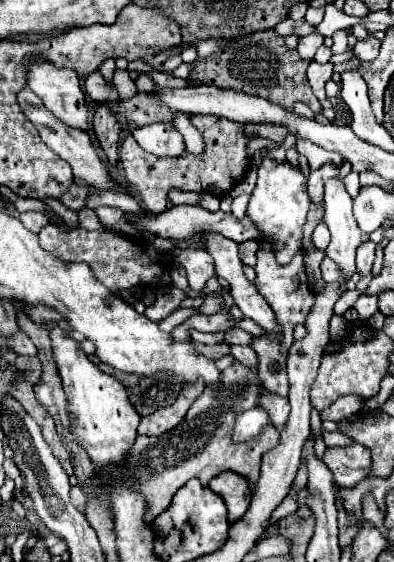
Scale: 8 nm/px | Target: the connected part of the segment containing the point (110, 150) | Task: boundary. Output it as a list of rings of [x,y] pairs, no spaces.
[[[99,104],[93,116],[93,132],[97,136],[97,142],[101,150],[105,152],[111,166],[117,164],[117,144],[121,134],[121,124],[117,122],[115,114],[109,110],[107,104]]]

